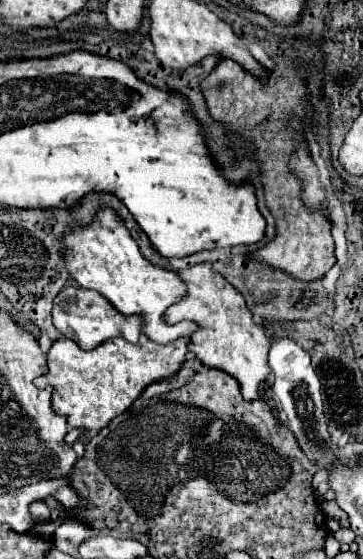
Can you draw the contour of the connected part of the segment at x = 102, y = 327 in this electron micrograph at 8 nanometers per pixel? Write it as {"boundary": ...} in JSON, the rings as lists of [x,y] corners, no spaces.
{"boundary":[[[67,286],[63,288],[53,302],[53,324],[55,328],[69,340],[75,340],[83,350],[93,350],[101,342],[123,336],[127,342],[139,342],[143,320],[141,316],[127,316],[123,318],[117,310],[113,310],[111,302],[107,302],[103,296],[95,294],[93,290],[83,290],[79,286]]]}

